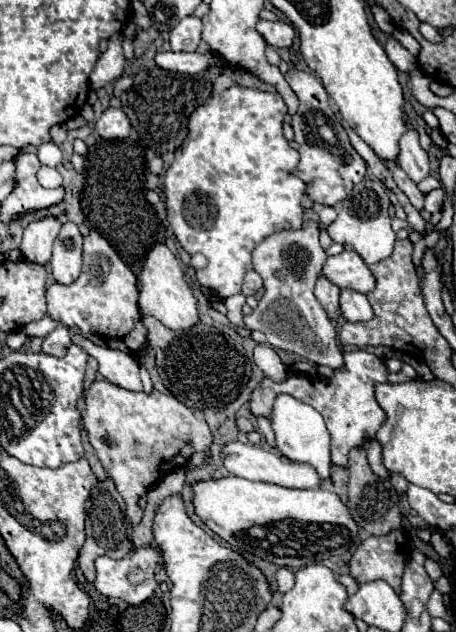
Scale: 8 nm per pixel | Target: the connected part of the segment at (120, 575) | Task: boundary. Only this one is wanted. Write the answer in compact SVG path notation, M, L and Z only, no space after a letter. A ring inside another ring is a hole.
M141 548L139 556L127 556L123 560L113 560L107 556L97 558L95 566L97 566L97 580L95 580L95 588L105 594L105 596L113 596L113 598L121 598L129 604L143 604L145 600L149 600L153 596L153 592L157 590L157 582L155 582L155 566L159 562L159 554L149 552L149 562L143 550L151 550L151 548ZM131 568L139 568L147 574L147 582L143 584L131 584L127 580L127 572Z

